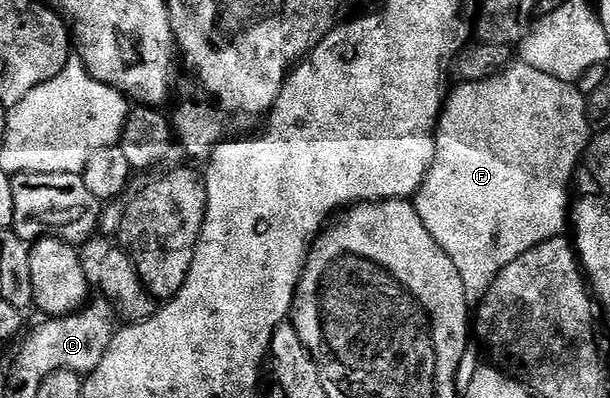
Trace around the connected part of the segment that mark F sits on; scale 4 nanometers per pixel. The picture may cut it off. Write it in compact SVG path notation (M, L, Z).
M521 61L486 80L461 81L459 85L447 95L440 111L436 155L426 180L414 195L414 205L422 224L426 224L426 232L454 260L466 300L479 304L506 264L514 264L522 252L565 233L564 225L570 222L568 185L573 185L590 145L588 103L573 83L554 79Z

